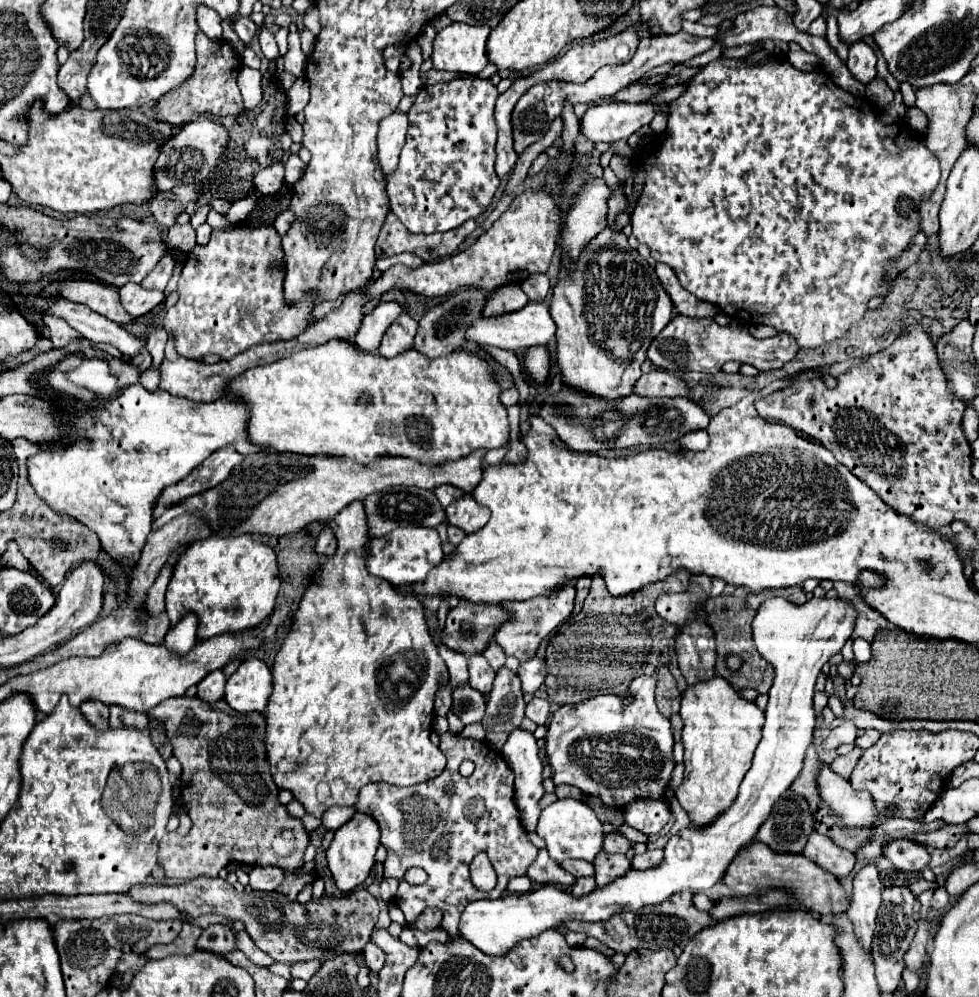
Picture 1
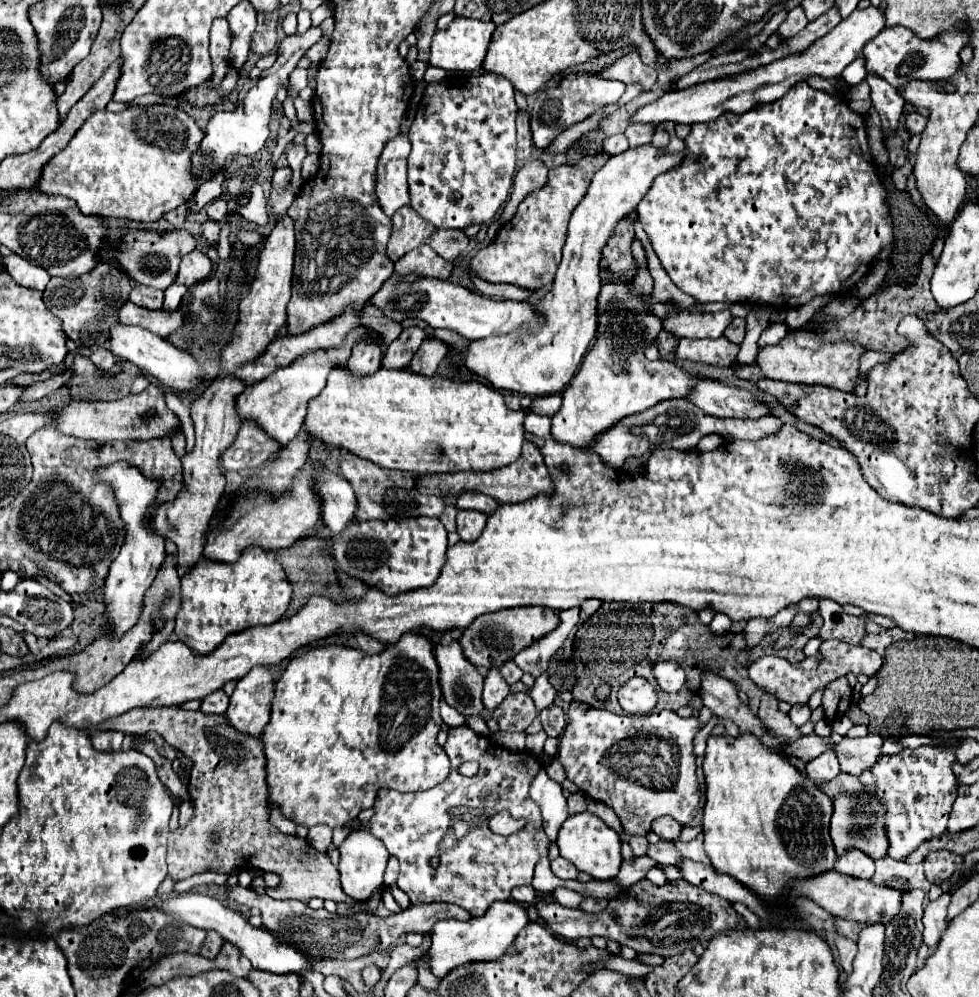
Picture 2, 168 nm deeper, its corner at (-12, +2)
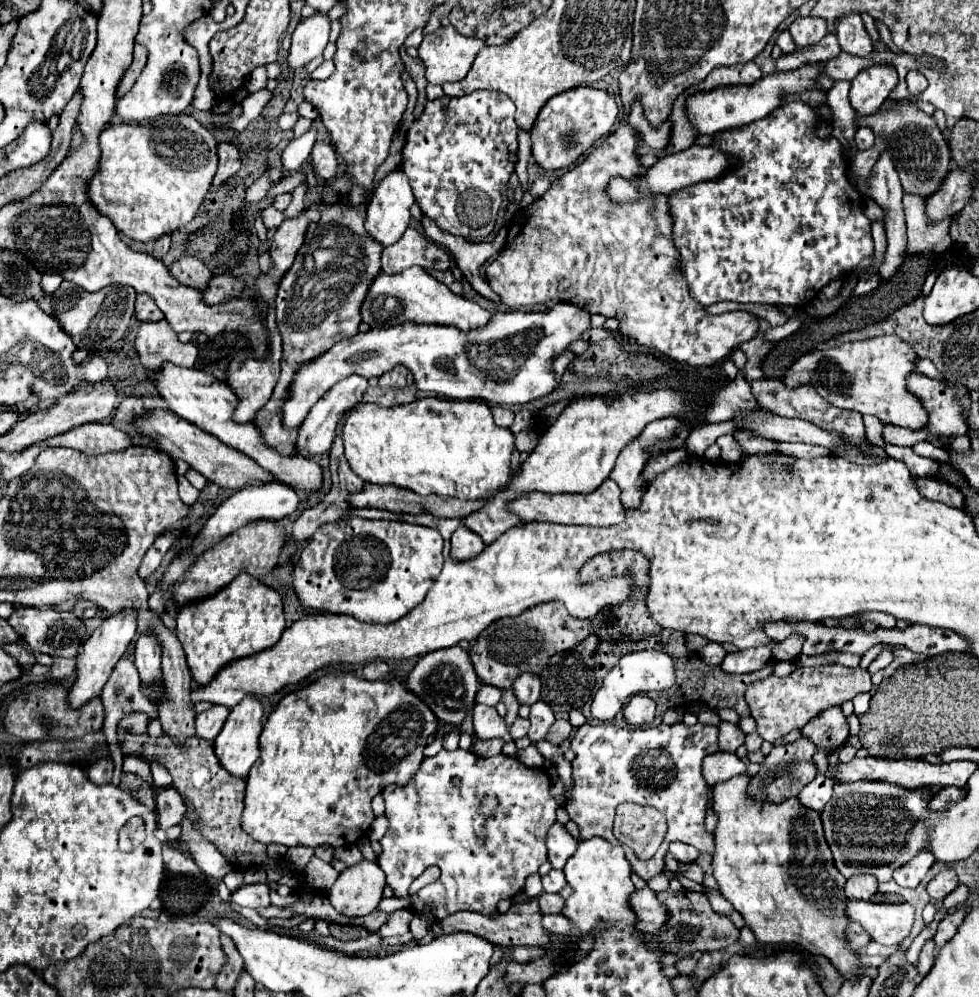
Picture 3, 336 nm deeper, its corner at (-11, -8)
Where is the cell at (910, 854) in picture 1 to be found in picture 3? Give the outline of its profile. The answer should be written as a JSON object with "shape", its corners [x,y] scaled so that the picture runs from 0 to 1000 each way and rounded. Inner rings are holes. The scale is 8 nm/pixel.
{"shape":[[[967,872],[967,874],[961,874],[949,888],[947,888],[947,894],[951,898],[951,902],[965,902],[971,894],[975,894],[980,890],[980,882],[978,882],[978,876],[973,872]]]}

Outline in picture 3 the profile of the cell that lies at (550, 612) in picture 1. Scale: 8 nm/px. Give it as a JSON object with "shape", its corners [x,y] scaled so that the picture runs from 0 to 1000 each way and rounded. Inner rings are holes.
{"shape":[[[534,675],[526,681],[524,685],[524,693],[526,699],[530,703],[530,707],[544,707],[551,703],[551,693],[553,693],[553,685],[549,677],[542,675]]]}

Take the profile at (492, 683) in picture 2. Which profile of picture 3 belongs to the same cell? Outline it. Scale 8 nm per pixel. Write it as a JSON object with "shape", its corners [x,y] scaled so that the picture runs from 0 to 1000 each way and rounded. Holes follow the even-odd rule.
{"shape":[[[485,707],[485,711],[483,711],[483,731],[485,731],[485,739],[493,741],[493,743],[506,741],[506,739],[513,739],[518,744],[525,743],[519,731],[516,731],[515,720],[510,719],[506,709]]]}

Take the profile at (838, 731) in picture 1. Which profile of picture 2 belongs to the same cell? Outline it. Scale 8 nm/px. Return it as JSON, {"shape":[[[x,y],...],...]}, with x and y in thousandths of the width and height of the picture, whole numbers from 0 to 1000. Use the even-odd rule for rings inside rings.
{"shape":[[[844,751],[844,755],[838,755],[831,763],[827,763],[823,767],[823,775],[825,775],[825,779],[829,779],[834,783],[852,781],[858,775],[858,767],[856,767],[854,755],[850,751]]]}

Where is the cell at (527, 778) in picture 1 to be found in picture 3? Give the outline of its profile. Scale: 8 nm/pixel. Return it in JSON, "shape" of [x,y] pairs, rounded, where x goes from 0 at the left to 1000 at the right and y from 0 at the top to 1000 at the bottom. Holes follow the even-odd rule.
{"shape":[[[567,825],[561,831],[559,838],[559,852],[561,852],[561,864],[565,868],[565,872],[575,872],[579,862],[589,854],[589,842],[585,842],[579,831],[571,825]]]}

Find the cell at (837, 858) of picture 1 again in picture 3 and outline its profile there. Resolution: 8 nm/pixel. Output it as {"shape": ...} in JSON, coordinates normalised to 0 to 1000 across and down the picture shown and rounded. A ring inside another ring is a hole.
{"shape":[[[875,878],[869,880],[863,888],[863,898],[867,902],[875,902],[875,904],[888,904],[894,896],[896,896],[896,882],[892,878]]]}

